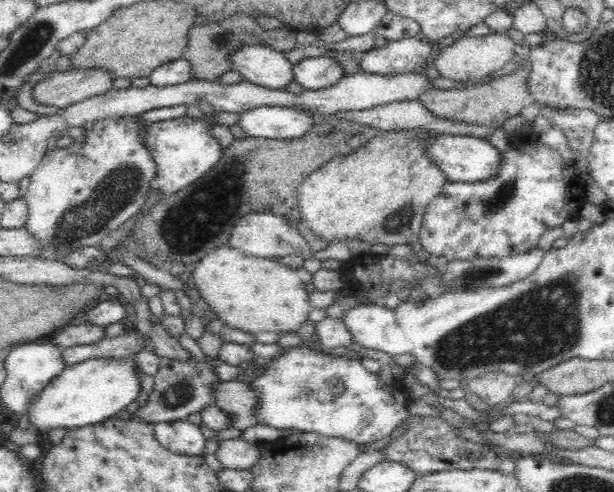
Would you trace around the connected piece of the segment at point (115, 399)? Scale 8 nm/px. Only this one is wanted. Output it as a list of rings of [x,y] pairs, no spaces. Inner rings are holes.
[[[93,357],[81,363],[66,365],[31,401],[23,419],[24,425],[33,424],[48,432],[57,427],[71,429],[93,425],[125,414],[135,406],[137,393],[141,390],[137,369],[137,361],[133,358]]]

